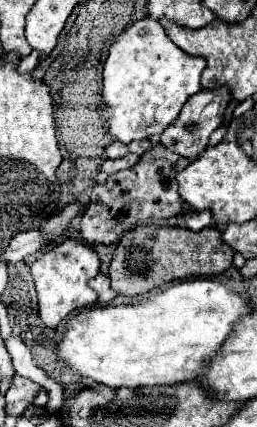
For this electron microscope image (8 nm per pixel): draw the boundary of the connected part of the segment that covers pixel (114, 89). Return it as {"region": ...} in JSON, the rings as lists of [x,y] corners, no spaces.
{"region":[[[142,19],[126,27],[110,45],[108,57],[104,61],[102,69],[102,105],[108,115],[108,125],[110,133],[114,139],[122,143],[132,143],[132,141],[142,141],[152,135],[162,135],[162,131],[172,125],[182,109],[182,105],[198,93],[200,87],[200,75],[206,67],[206,59],[202,57],[190,57],[184,53],[180,47],[176,47],[168,35],[164,33],[162,25],[156,19]]]}

